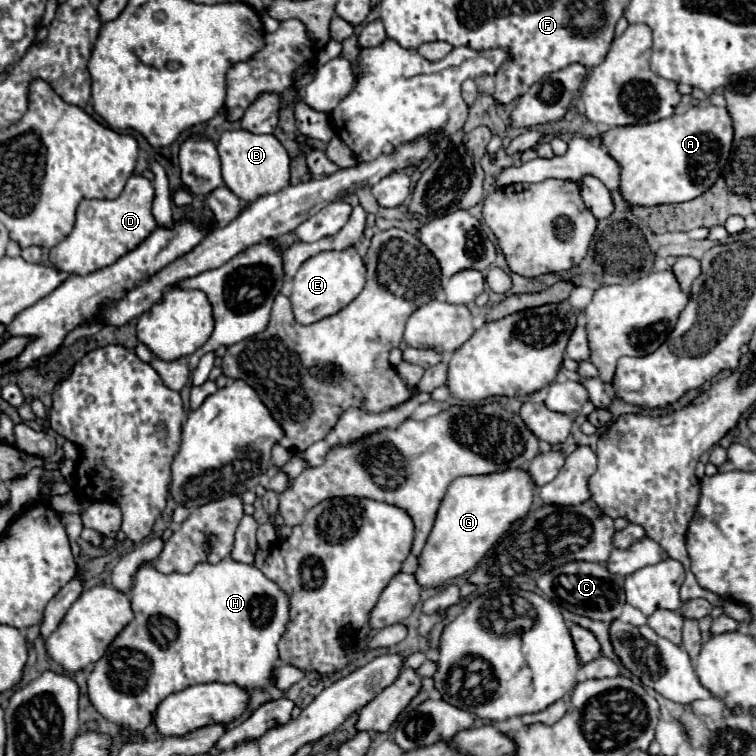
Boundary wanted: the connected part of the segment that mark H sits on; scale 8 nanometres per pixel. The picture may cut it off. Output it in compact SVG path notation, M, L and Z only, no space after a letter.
M224 558L218 564L200 562L188 574L162 574L154 566L142 564L136 570L128 598L134 620L108 646L106 654L96 662L88 678L90 702L110 722L142 730L152 722L156 706L166 696L188 686L222 682L254 690L262 688L270 680L272 664L278 658L278 640L289 620L289 600L256 566Z

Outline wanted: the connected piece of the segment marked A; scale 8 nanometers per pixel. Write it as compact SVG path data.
M694 106L684 114L674 114L644 126L618 126L602 134L608 154L620 164L620 194L632 206L658 206L688 202L704 194L722 174L732 146L732 120L726 108Z

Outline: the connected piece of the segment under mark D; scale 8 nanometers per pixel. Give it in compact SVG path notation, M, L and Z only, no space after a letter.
M130 176L124 192L116 200L82 200L70 236L50 250L50 262L58 270L80 276L114 264L120 256L134 250L158 226L152 216L152 200L154 188L144 176Z

